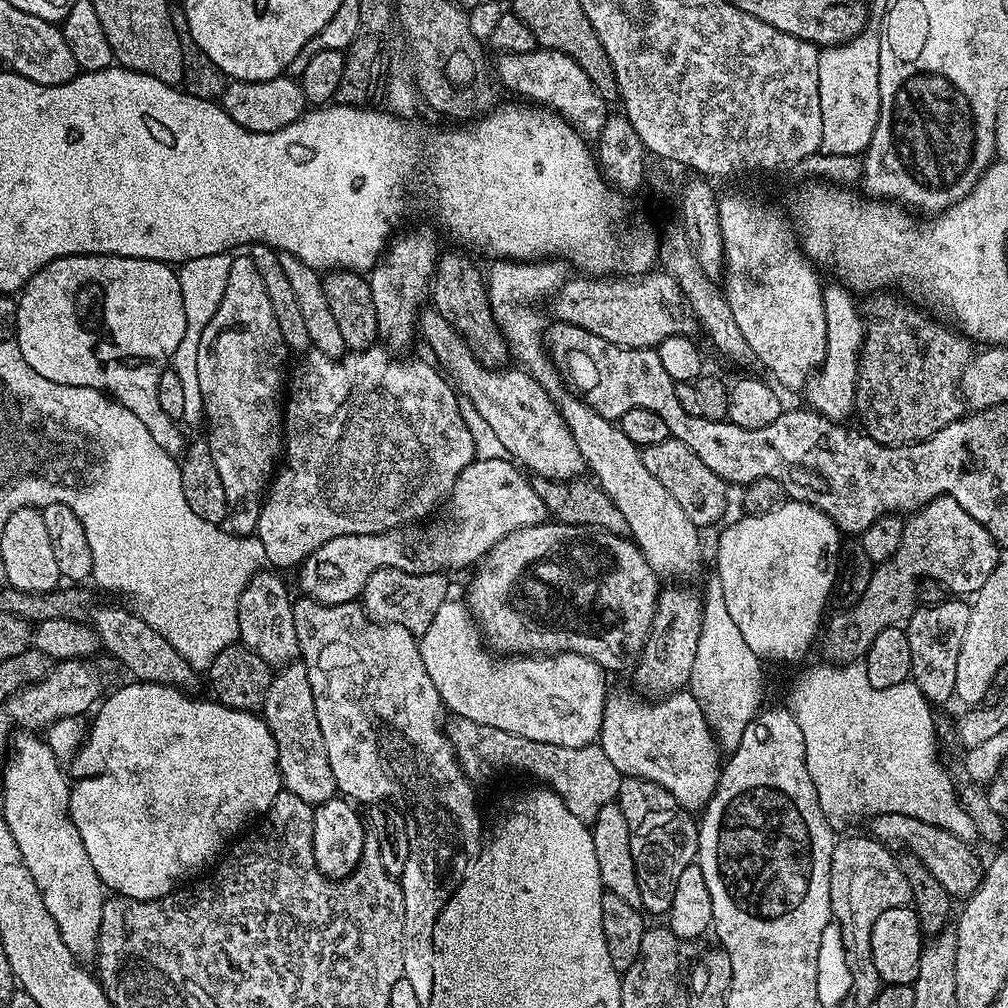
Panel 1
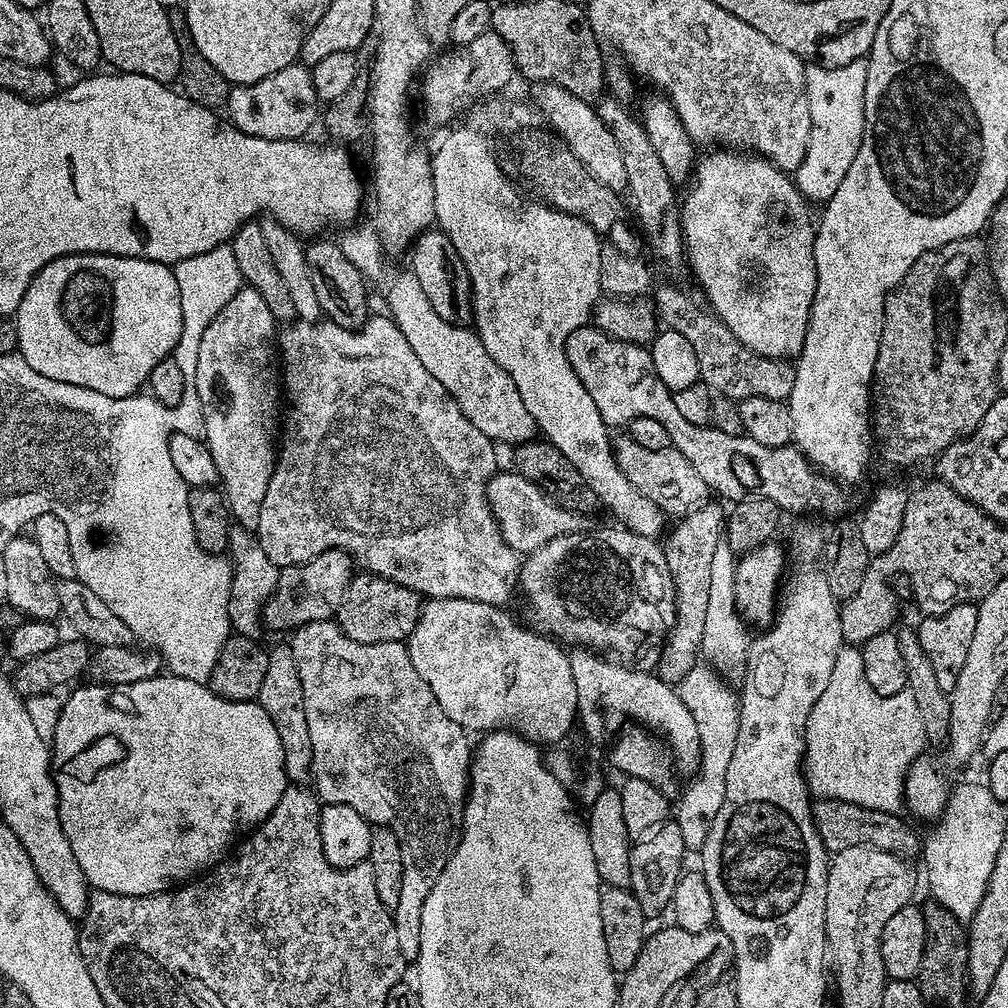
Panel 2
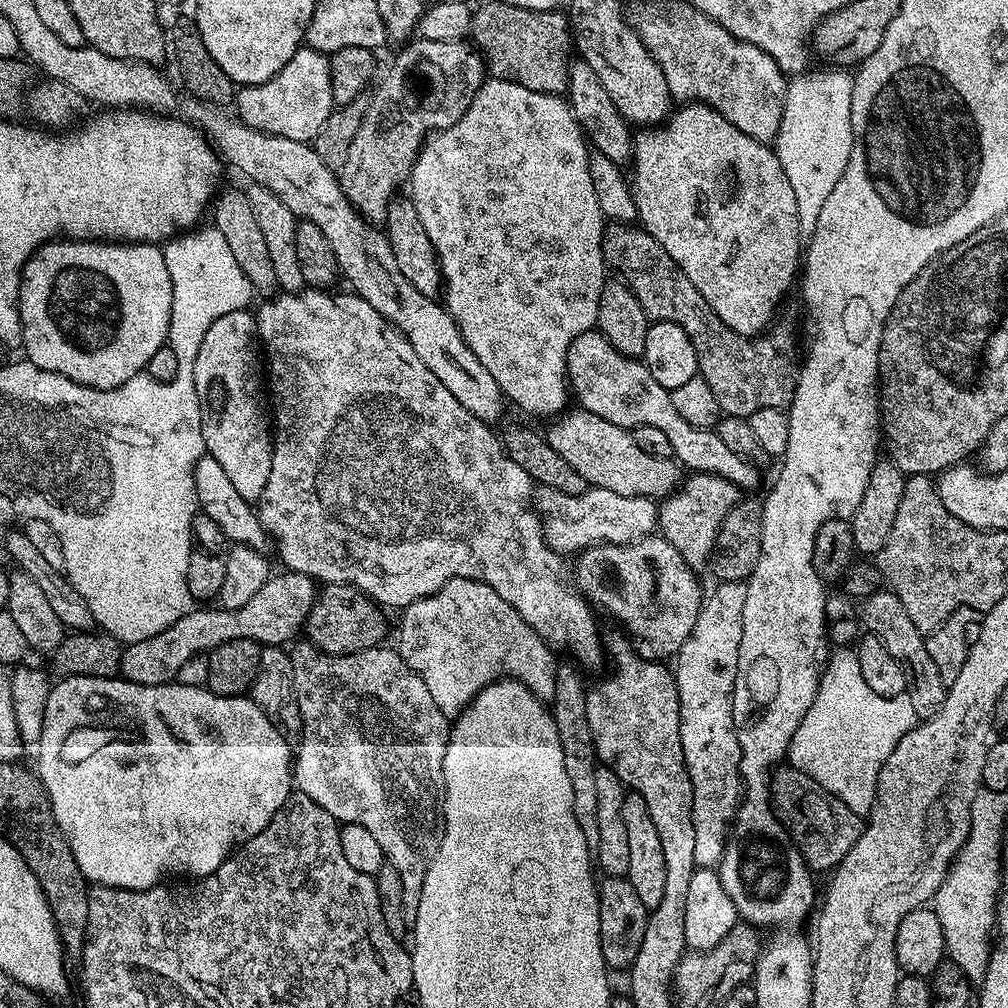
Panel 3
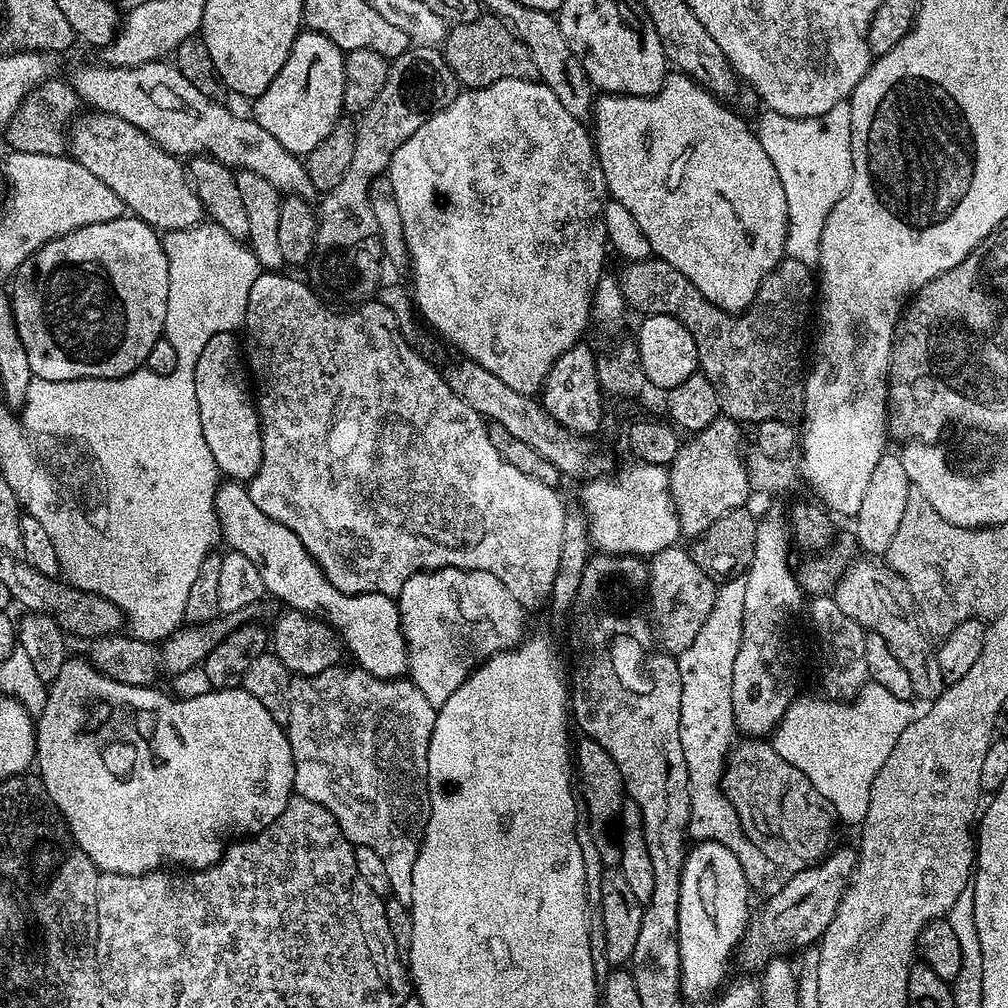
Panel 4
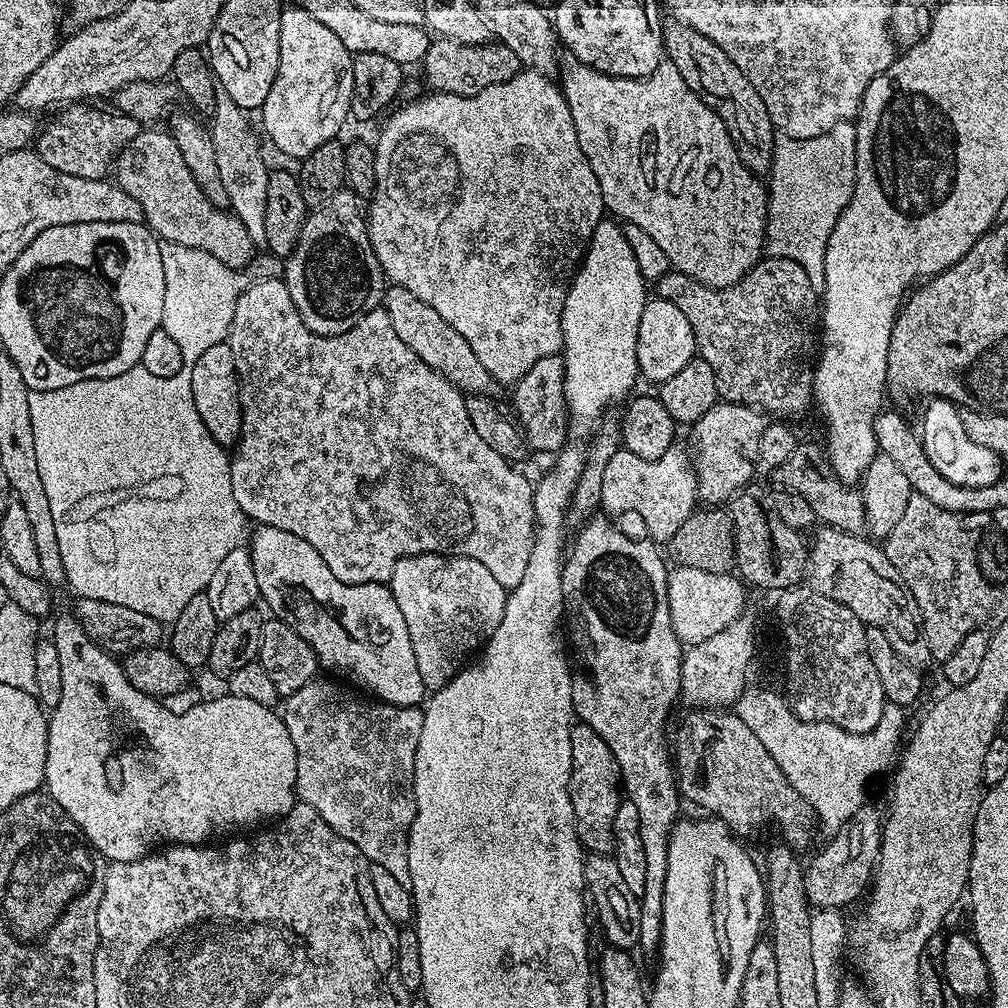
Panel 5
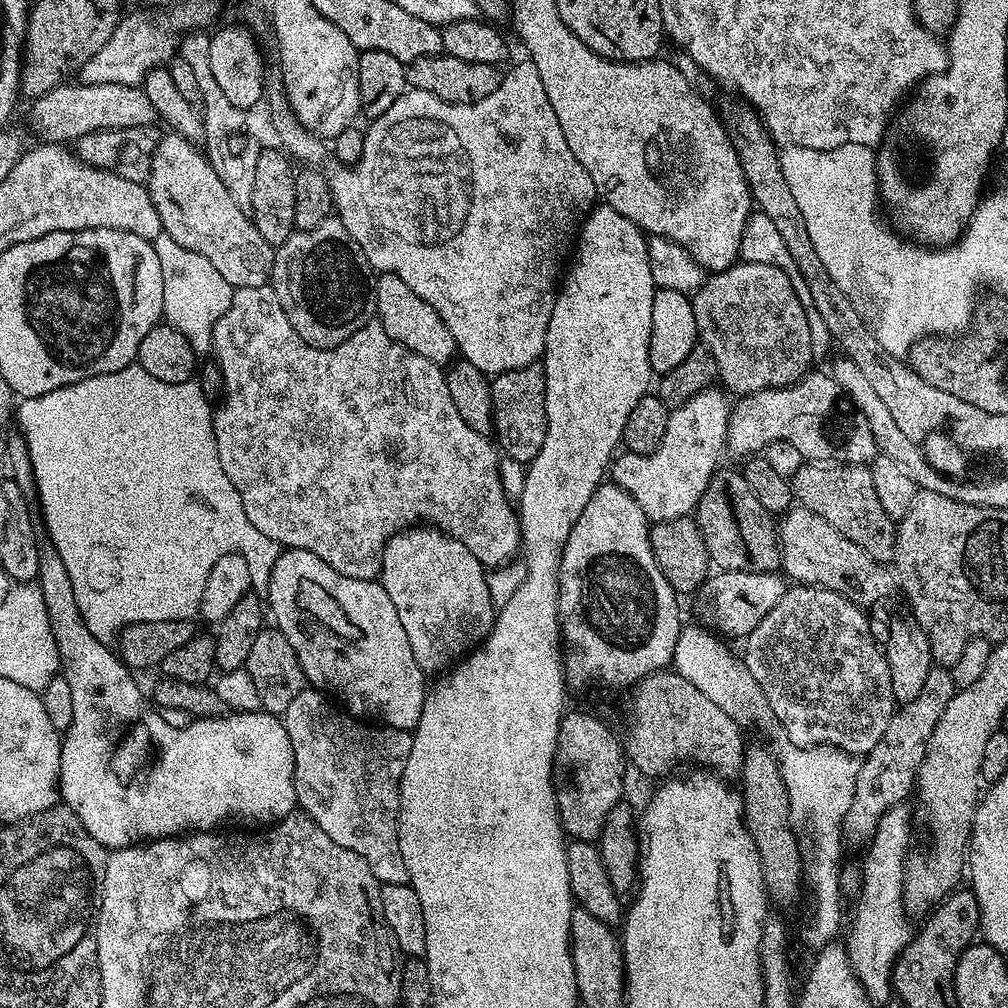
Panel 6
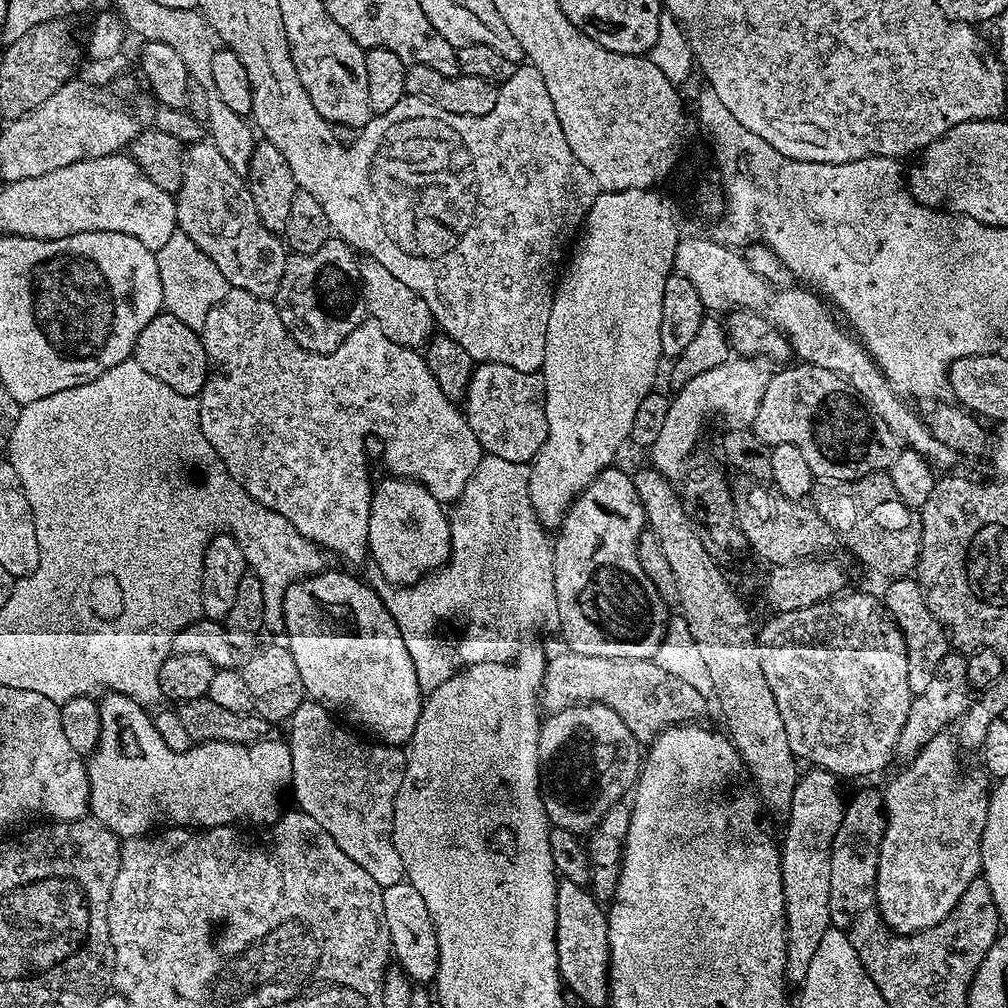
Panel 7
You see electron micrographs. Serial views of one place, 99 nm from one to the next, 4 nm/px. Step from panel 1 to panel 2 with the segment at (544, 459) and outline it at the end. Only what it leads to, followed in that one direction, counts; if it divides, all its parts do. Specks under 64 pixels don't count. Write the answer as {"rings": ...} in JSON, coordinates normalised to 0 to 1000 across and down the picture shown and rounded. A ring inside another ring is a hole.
{"rings":[[[368,221],[346,225],[335,241],[339,252],[355,264],[355,268],[366,279],[377,278],[377,286],[381,289],[381,298],[385,301],[384,313],[399,327],[399,335],[407,339],[407,347],[415,351],[415,359],[442,383],[442,387],[454,399],[458,411],[478,427],[492,440],[514,441],[533,432],[534,426],[526,407],[518,399],[518,391],[514,391],[514,383],[510,383],[510,375],[482,351],[482,343],[478,343],[476,334],[467,324],[456,324],[439,318],[434,309],[427,304],[427,299],[419,290],[415,277],[407,268],[396,270],[393,266],[384,266],[380,262],[383,251],[377,233]]]}

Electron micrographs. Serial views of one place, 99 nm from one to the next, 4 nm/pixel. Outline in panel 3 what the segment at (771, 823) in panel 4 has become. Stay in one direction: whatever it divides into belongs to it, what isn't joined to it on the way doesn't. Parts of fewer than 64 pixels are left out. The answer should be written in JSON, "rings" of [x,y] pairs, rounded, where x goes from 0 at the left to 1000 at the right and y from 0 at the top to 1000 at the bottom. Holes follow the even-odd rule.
{"rings":[[[771,761],[766,768],[764,793],[770,809],[782,822],[787,838],[807,866],[824,866],[835,851],[843,847],[843,839],[847,839],[847,835],[851,835],[857,826],[858,811],[852,810],[830,790],[818,785],[796,762]]]}

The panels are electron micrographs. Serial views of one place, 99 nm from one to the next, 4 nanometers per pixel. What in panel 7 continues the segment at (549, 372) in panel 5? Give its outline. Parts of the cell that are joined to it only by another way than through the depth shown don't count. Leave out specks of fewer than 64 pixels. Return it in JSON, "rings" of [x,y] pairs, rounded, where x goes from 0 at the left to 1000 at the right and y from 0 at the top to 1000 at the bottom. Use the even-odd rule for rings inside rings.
{"rings":[[[473,360],[468,367],[466,375],[466,383],[464,389],[458,398],[458,408],[464,414],[464,422],[466,427],[470,427],[470,435],[475,438],[477,445],[485,452],[493,452],[494,454],[502,454],[502,458],[510,458],[511,460],[523,461],[531,456],[533,450],[538,446],[538,442],[542,438],[542,399],[540,398],[540,374],[536,369],[519,369],[518,367],[510,367],[510,363],[498,363],[497,361]]]}

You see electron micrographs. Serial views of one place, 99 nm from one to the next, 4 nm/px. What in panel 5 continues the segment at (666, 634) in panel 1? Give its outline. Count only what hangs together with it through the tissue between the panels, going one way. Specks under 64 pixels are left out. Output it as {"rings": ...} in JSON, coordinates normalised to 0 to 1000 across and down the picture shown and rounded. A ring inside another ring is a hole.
{"rings":[[[712,399],[688,422],[686,422],[687,437],[690,439],[688,448],[688,463],[690,465],[690,490],[702,502],[718,502],[723,499],[737,485],[741,485],[747,478],[746,471],[752,465],[752,438],[756,436],[756,429],[760,420],[759,410],[739,401],[723,401]]]}

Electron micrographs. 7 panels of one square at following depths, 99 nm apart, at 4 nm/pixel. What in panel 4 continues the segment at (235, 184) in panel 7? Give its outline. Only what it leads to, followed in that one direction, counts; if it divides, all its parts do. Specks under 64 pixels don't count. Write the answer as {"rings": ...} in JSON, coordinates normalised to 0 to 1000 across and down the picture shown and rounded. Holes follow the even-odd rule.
{"rings":[[[87,109],[74,116],[65,139],[70,158],[76,159],[93,177],[105,181],[130,213],[143,218],[160,231],[192,226],[204,211],[190,188],[184,164],[161,145],[157,145],[137,125],[129,125],[108,111]]]}

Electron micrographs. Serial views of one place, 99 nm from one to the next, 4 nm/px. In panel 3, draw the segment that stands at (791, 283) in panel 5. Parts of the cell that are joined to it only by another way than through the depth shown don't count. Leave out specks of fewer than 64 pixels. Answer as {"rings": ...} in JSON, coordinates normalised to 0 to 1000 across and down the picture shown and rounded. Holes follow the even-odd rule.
{"rings":[[[604,221],[599,227],[597,248],[600,263],[616,270],[618,280],[636,301],[644,318],[669,319],[681,327],[692,355],[692,372],[708,387],[718,413],[741,415],[748,407],[781,406],[786,400],[796,353],[793,348],[790,350],[790,333],[784,322],[767,320],[752,333],[737,333],[724,327],[704,308],[704,300],[692,292],[688,280],[677,272],[669,256],[638,225]]]}

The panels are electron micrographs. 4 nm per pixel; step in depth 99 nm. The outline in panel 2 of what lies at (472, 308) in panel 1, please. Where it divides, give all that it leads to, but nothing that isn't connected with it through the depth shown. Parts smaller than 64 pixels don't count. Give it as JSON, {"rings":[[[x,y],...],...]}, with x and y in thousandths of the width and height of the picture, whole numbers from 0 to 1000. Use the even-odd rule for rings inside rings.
{"rings":[[[428,226],[420,230],[410,242],[406,256],[406,265],[410,270],[427,304],[434,309],[439,318],[456,324],[463,324],[468,318],[468,285],[461,262],[450,248],[449,241],[436,227]]]}

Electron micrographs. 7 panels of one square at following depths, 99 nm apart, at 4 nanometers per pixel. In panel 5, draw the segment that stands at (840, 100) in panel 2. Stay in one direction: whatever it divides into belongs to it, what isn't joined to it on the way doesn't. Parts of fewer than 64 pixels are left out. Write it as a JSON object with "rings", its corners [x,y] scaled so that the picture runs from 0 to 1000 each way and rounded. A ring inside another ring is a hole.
{"rings":[[[834,119],[819,133],[812,137],[799,139],[771,138],[770,148],[766,154],[764,172],[764,194],[767,199],[774,198],[778,202],[790,198],[790,213],[786,216],[786,238],[790,242],[803,242],[810,248],[816,248],[821,243],[829,218],[833,210],[845,196],[845,186],[849,184],[849,124],[843,119]]]}

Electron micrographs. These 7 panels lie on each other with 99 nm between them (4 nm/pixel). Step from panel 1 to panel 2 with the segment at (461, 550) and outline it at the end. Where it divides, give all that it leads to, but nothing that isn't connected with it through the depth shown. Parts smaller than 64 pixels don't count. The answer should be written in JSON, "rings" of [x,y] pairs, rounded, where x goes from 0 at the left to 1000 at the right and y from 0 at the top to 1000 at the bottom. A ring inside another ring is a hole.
{"rings":[[[511,467],[497,468],[484,477],[484,501],[501,538],[514,549],[523,550],[542,542],[558,530],[576,527],[580,523],[578,511],[562,506],[549,498],[533,480],[518,474]],[[329,544],[326,548],[315,550],[303,560],[293,560],[287,563],[278,564],[276,581],[266,598],[262,600],[261,622],[286,629],[299,623],[301,619],[330,614],[350,570],[351,557],[337,544]]]}

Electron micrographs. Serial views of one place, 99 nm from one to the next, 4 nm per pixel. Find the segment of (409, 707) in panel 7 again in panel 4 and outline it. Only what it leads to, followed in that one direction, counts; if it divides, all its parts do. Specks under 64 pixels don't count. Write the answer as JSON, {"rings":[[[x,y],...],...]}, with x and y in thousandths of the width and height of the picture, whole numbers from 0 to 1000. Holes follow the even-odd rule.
{"rings":[[[222,478],[214,485],[214,513],[218,519],[218,530],[221,539],[227,545],[236,550],[244,550],[248,558],[252,558],[252,563],[256,564],[256,569],[260,572],[263,588],[268,592],[272,591],[279,595],[282,601],[289,606],[300,607],[304,611],[313,611],[315,615],[329,622],[337,632],[338,640],[350,651],[352,662],[363,665],[371,669],[377,675],[391,675],[400,672],[405,666],[405,642],[399,629],[397,620],[397,600],[392,594],[378,587],[368,587],[367,589],[351,589],[344,591],[339,585],[335,585],[323,573],[323,569],[315,562],[315,558],[300,542],[300,534],[292,530],[280,518],[272,518],[248,494],[245,483],[238,478]]]}

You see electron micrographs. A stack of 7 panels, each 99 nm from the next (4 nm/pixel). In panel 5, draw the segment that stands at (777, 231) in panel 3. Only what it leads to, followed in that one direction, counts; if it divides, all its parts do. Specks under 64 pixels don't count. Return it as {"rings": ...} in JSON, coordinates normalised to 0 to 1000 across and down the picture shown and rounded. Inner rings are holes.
{"rings":[[[566,58],[559,61],[558,66],[554,71],[554,86],[560,92],[562,105],[565,105],[565,117],[569,117],[569,129],[573,133],[573,145],[577,145],[577,153],[585,161],[585,169],[589,169],[589,177],[593,177],[593,185],[597,188],[599,205],[612,219],[619,222],[637,224],[649,240],[653,240],[654,246],[661,252],[664,263],[670,269],[681,272],[692,280],[696,280],[705,286],[719,286],[725,282],[730,282],[741,270],[749,264],[759,253],[758,229],[762,226],[762,202],[764,194],[756,184],[755,176],[750,175],[736,161],[732,153],[730,143],[724,137],[716,117],[681,85],[681,80],[677,73],[673,73],[673,65],[665,63],[658,63],[649,69],[649,73],[638,75],[637,77],[613,77],[605,73],[597,73],[589,69],[584,63],[578,63]]]}

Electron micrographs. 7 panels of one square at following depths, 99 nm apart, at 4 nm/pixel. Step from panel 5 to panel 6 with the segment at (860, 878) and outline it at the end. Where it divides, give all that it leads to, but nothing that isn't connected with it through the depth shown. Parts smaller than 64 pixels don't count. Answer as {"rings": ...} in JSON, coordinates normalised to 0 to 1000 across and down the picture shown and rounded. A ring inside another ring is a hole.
{"rings":[[[927,661],[923,669],[919,669],[919,678],[907,692],[907,696],[892,699],[886,705],[883,716],[879,720],[879,728],[853,754],[851,772],[847,780],[847,792],[843,796],[843,804],[839,804],[839,812],[835,818],[835,833],[838,838],[849,841],[860,838],[869,826],[871,815],[883,802],[898,797],[906,789],[909,769],[917,755],[923,732],[927,728],[927,720],[931,720],[931,712],[935,712],[935,704],[949,688],[949,681],[943,666],[937,661]]]}

